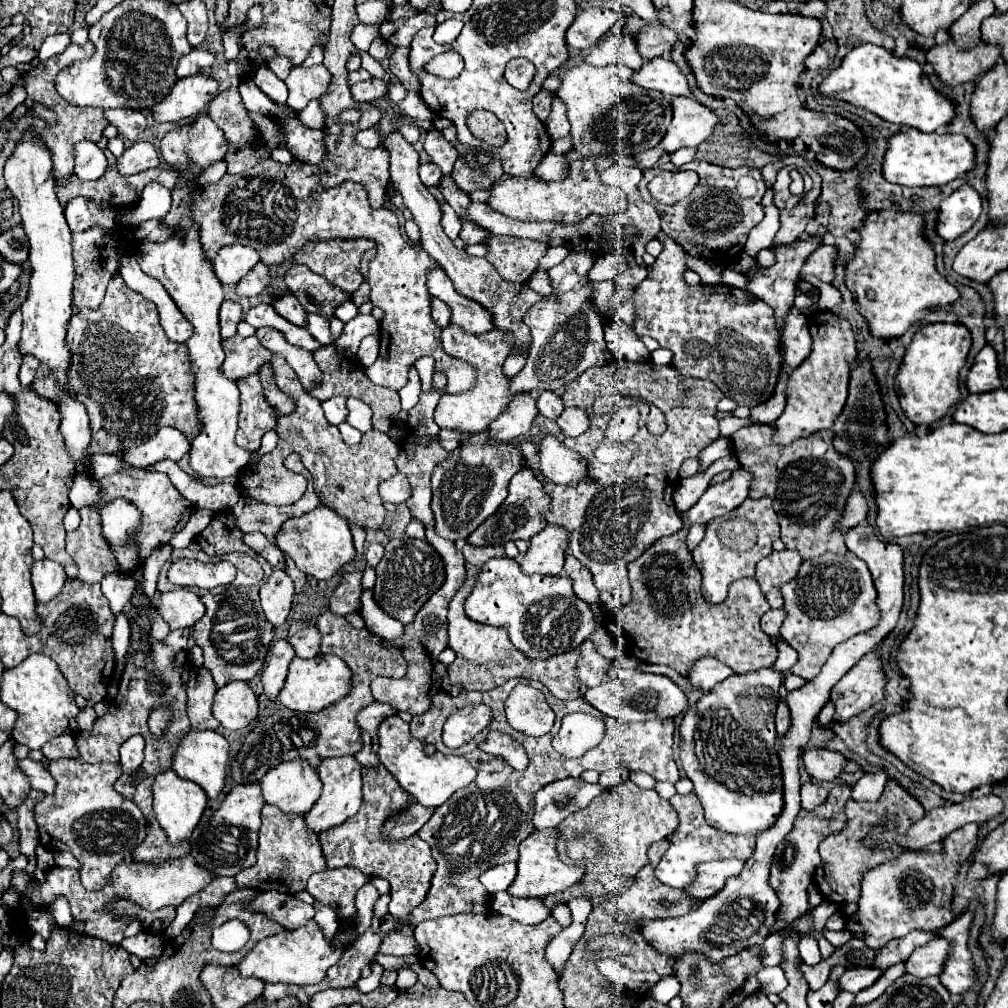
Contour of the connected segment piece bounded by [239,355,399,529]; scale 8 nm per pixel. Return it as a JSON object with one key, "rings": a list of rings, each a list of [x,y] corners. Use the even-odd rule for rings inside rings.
{"rings":[[[271,355],[269,363],[277,387],[283,389],[285,395],[291,395],[291,399],[295,401],[295,411],[291,415],[277,417],[277,427],[275,427],[275,433],[279,435],[277,447],[271,453],[267,453],[263,461],[259,461],[255,473],[239,475],[239,489],[245,495],[257,497],[261,501],[265,499],[267,503],[273,505],[281,505],[281,497],[275,497],[275,477],[277,473],[281,473],[281,461],[285,461],[289,453],[303,453],[301,461],[305,469],[309,469],[309,473],[313,475],[315,491],[319,493],[321,503],[331,507],[349,523],[369,529],[379,529],[381,523],[385,521],[385,507],[377,493],[377,487],[379,481],[385,481],[385,477],[397,473],[395,469],[395,457],[399,453],[397,443],[391,441],[387,433],[371,429],[363,435],[361,443],[353,447],[345,445],[339,435],[339,429],[327,423],[319,401],[307,395],[307,391],[299,385],[295,371],[287,365],[287,361],[281,355]]]}

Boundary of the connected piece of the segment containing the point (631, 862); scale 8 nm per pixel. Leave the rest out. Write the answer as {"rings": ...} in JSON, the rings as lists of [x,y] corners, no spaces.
{"rings":[[[633,781],[619,783],[613,789],[605,789],[597,799],[593,799],[585,809],[567,817],[561,825],[557,825],[560,837],[569,840],[575,835],[591,833],[601,845],[601,857],[584,862],[585,873],[581,881],[571,885],[569,889],[549,895],[543,899],[543,905],[551,911],[559,903],[569,903],[575,897],[609,897],[619,895],[627,889],[627,881],[635,879],[639,869],[649,861],[647,849],[651,843],[667,839],[677,829],[677,813],[671,809],[671,803],[661,799],[655,791],[643,791]]]}

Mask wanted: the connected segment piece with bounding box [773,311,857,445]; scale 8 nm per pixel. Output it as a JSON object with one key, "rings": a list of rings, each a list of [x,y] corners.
{"rings":[[[815,311],[809,315],[807,327],[813,339],[811,353],[799,367],[789,371],[787,389],[785,389],[787,405],[781,417],[773,423],[775,427],[773,441],[777,445],[791,445],[795,439],[809,437],[815,431],[833,427],[847,399],[849,373],[857,357],[855,335],[851,331],[849,321],[831,311]]]}

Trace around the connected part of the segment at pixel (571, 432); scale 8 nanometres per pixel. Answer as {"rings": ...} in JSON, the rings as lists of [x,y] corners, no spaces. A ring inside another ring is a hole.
{"rings":[[[565,409],[557,419],[557,425],[561,427],[561,433],[565,437],[577,437],[583,431],[587,431],[589,417],[583,409]]]}

